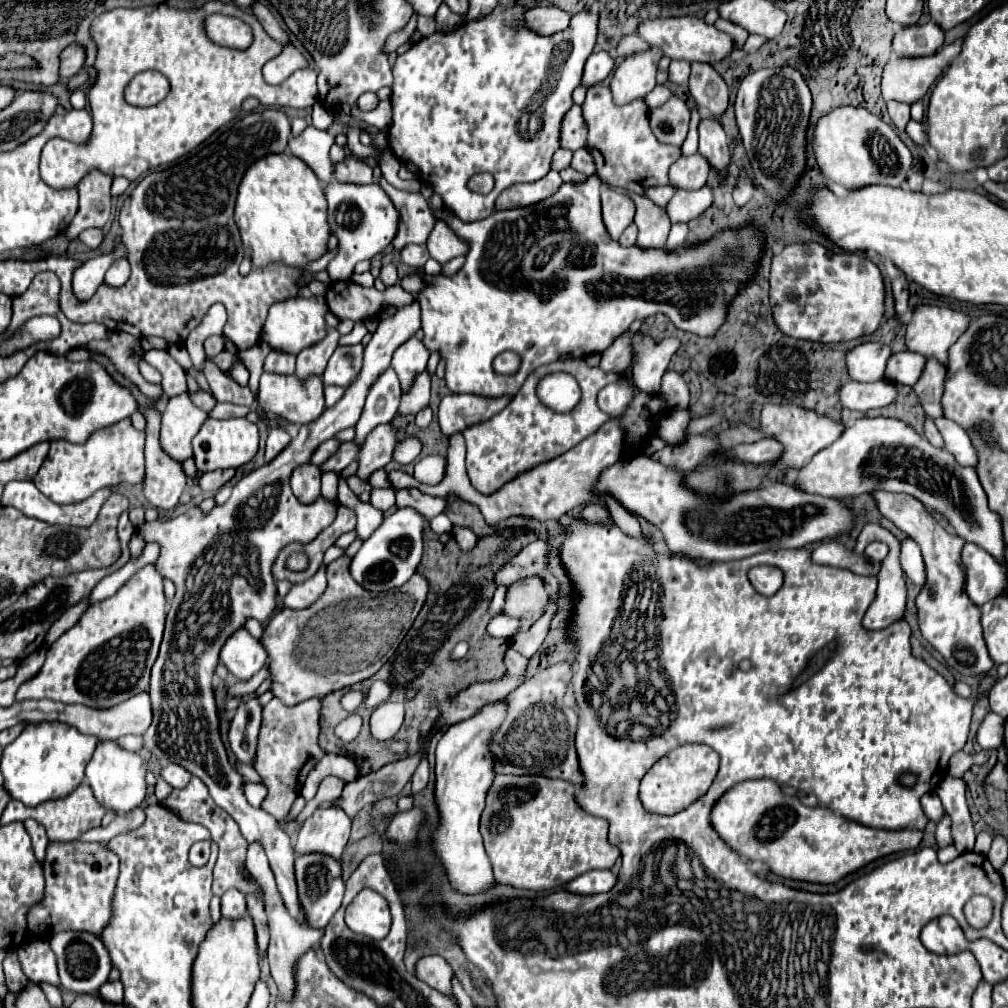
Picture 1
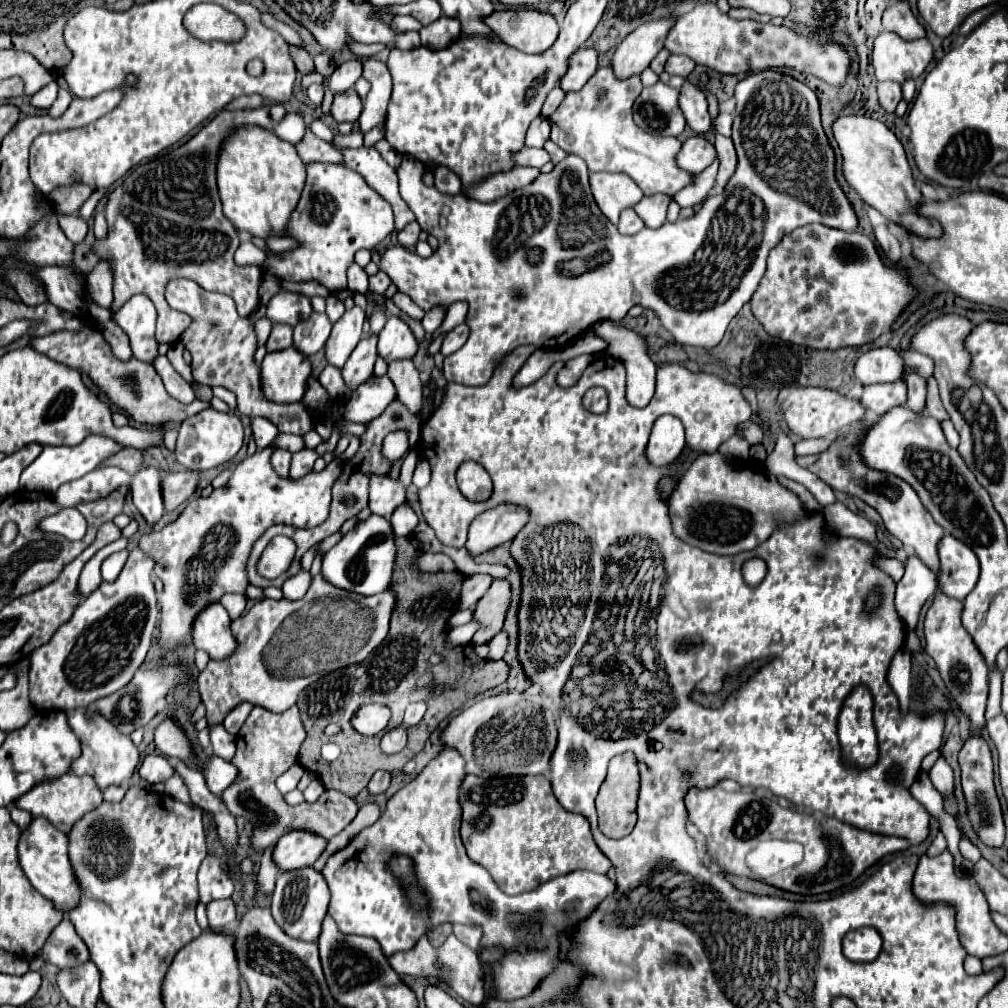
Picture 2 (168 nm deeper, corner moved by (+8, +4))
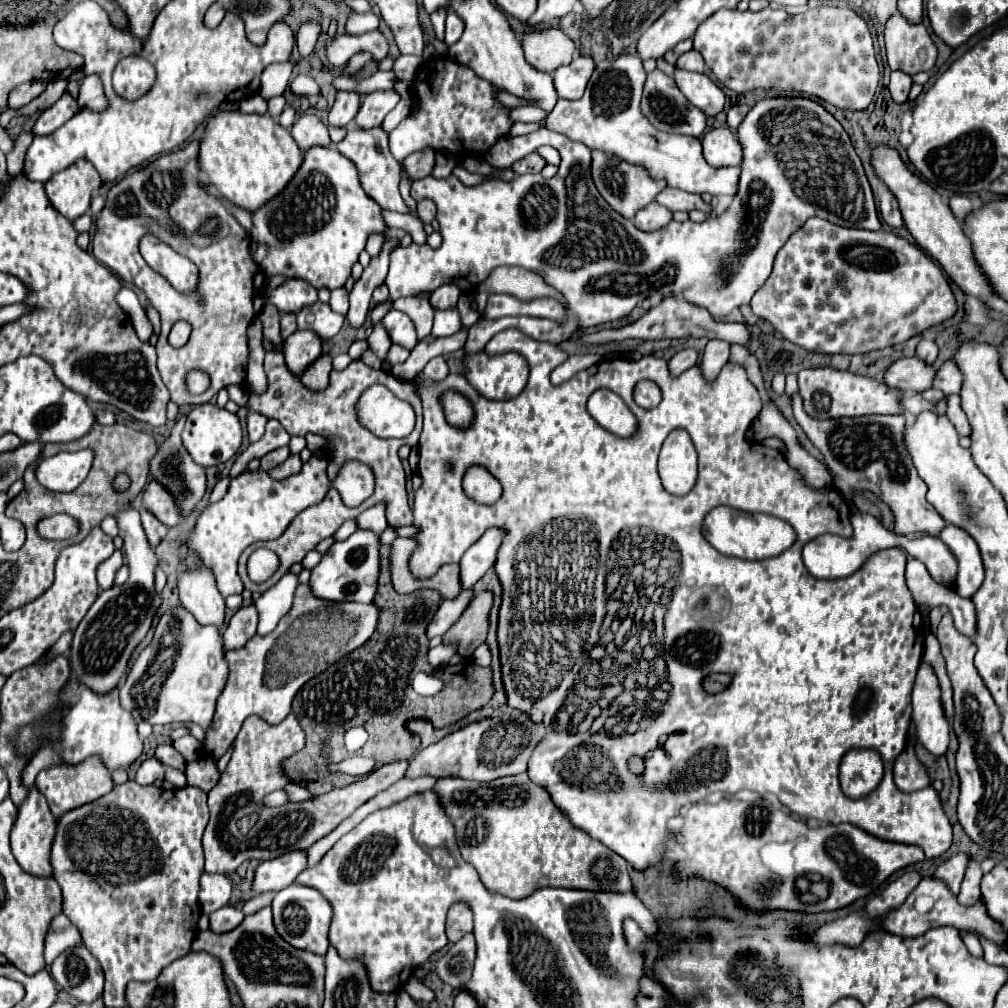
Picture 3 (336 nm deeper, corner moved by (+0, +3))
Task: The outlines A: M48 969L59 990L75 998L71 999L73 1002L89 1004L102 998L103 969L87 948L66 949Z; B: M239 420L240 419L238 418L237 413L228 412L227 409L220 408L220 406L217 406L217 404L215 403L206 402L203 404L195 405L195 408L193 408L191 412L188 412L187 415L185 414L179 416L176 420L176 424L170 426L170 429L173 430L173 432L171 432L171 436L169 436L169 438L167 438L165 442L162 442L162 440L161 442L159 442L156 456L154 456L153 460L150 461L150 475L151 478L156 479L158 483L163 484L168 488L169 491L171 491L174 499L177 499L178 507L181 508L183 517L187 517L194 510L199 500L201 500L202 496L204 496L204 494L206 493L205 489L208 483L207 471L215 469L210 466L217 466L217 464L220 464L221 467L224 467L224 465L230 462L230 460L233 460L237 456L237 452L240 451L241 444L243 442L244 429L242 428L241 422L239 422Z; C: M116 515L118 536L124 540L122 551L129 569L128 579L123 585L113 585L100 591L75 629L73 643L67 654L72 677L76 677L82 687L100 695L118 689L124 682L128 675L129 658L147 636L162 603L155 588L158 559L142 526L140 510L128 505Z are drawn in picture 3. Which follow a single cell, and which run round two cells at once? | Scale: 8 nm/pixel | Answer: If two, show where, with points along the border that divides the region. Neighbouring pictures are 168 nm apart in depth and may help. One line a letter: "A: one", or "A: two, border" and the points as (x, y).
A: one
B: two, border (185, 415), (183, 429), (180, 434), (181, 443), (190, 455), (190, 458), (208, 470)
C: one

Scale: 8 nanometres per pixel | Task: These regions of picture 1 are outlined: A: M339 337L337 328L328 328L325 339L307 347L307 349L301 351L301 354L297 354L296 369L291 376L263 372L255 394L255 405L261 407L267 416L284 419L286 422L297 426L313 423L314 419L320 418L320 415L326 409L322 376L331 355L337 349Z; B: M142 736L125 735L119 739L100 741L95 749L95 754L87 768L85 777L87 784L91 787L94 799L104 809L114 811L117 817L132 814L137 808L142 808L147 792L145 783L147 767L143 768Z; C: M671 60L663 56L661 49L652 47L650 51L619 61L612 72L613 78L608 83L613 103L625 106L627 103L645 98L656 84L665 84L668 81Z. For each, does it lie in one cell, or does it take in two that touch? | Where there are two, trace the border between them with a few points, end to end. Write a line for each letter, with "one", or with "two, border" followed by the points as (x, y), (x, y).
A: two, border (294, 373), (300, 381), (305, 381), (314, 376), (321, 378)
B: two, border (116, 741), (122, 748), (140, 752)
C: two, border (662, 56), (656, 64), (656, 83)

